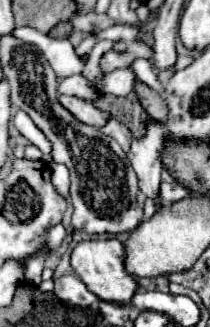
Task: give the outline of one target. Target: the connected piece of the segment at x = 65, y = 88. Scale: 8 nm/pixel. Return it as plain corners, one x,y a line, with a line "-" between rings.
73,75
68,79
62,79
58,85
60,95
76,95
82,99
92,99
96,93
94,87
83,75

